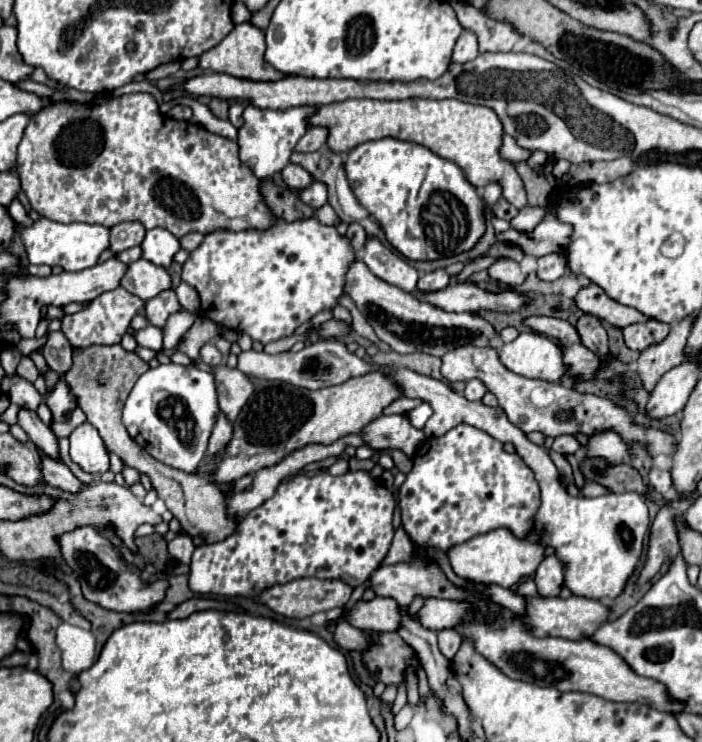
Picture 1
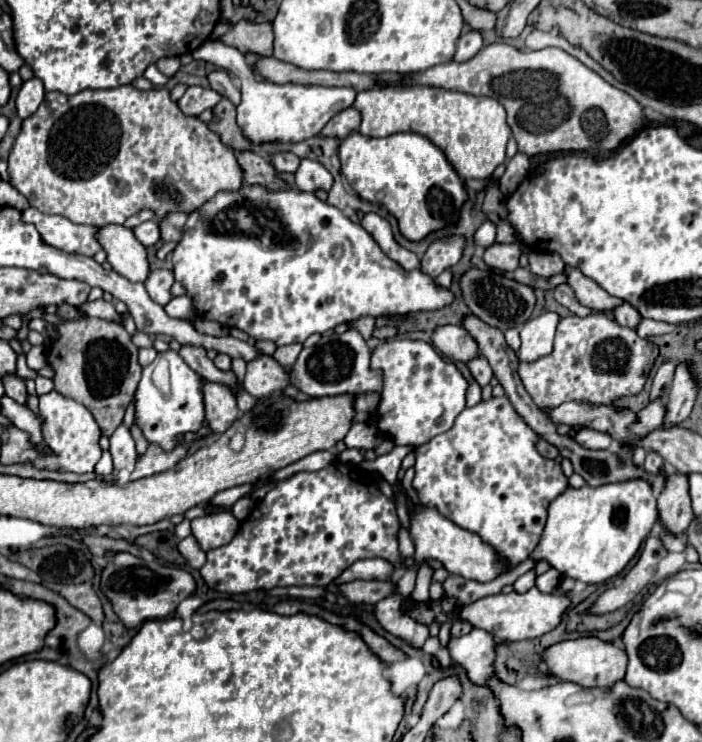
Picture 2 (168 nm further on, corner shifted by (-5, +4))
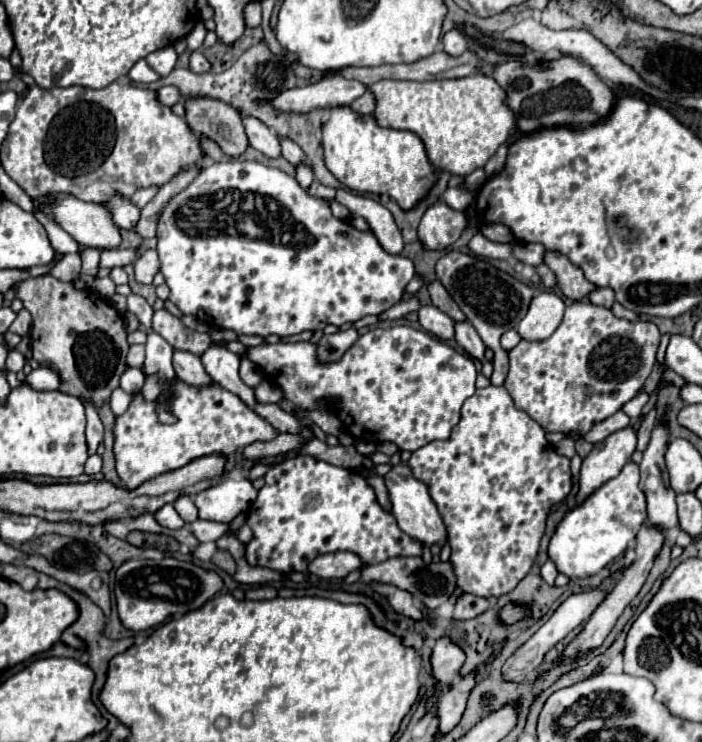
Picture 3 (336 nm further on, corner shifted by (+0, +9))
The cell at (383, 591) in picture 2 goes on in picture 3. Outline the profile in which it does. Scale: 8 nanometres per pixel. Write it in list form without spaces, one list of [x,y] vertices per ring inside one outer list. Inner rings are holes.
[[[394,557],[394,559],[388,559],[384,563],[362,567],[360,579],[364,583],[388,583],[388,585],[394,585],[398,589],[410,591],[416,599],[422,599],[430,609],[436,609],[438,605],[446,603],[450,593],[456,587],[456,577],[454,577],[450,563],[440,561],[440,563],[424,565],[422,557]]]

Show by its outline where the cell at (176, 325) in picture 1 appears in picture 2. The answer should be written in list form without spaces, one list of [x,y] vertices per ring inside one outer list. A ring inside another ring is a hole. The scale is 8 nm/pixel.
[[[175,296],[175,298],[171,298],[163,308],[165,308],[165,312],[171,318],[191,318],[191,316],[195,316],[193,306],[189,304],[187,296]]]

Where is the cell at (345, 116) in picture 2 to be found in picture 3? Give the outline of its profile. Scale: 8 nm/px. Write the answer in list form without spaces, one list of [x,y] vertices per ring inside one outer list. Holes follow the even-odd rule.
[[[364,93],[360,99],[356,99],[356,101],[352,101],[350,103],[350,107],[356,111],[356,113],[360,113],[360,115],[370,115],[372,111],[374,111],[374,95],[372,93]]]

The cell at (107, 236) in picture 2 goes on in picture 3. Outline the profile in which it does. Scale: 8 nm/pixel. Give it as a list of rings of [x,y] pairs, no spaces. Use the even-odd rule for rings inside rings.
[[[58,195],[52,199],[52,205],[42,209],[68,231],[80,247],[116,249],[122,243],[120,229],[112,223],[112,215],[100,205],[80,201],[72,195]]]

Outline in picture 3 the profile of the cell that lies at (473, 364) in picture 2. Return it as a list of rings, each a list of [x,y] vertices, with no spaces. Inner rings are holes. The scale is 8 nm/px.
[[[470,321],[456,323],[456,343],[458,343],[472,359],[478,359],[478,361],[484,363],[484,351],[486,351],[486,345],[482,343],[480,335],[476,333],[476,329],[472,327]]]

